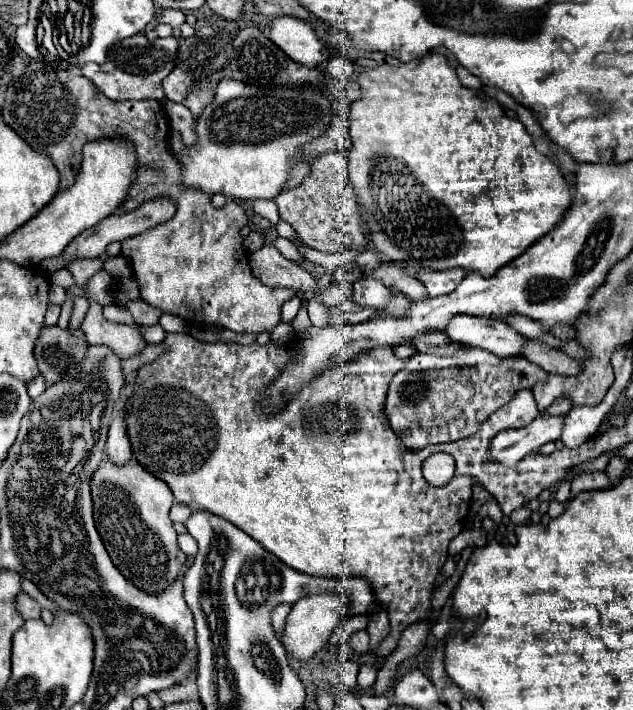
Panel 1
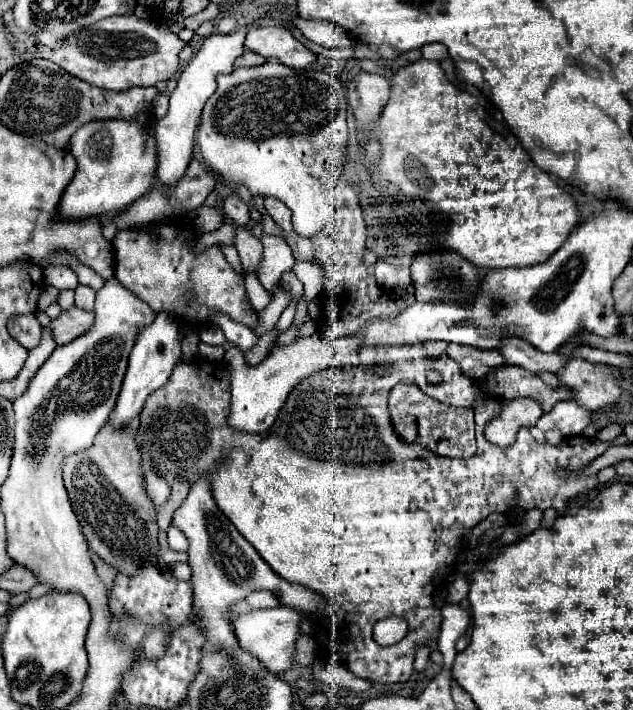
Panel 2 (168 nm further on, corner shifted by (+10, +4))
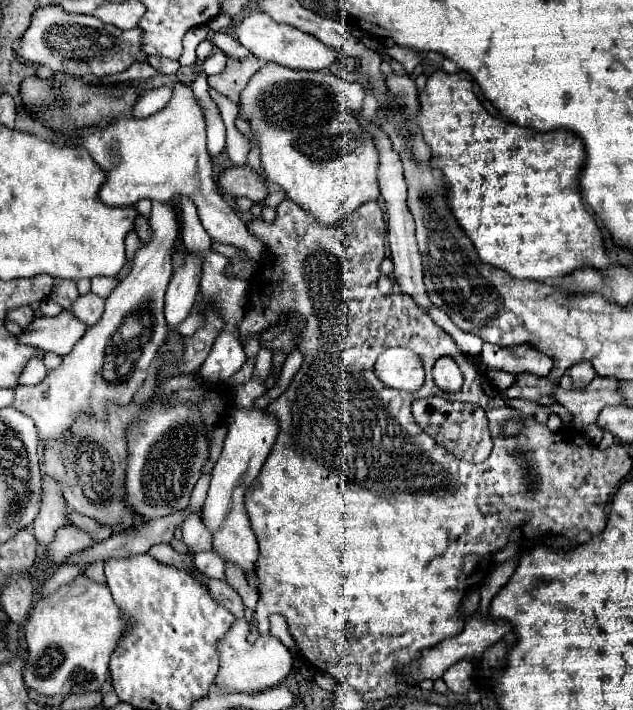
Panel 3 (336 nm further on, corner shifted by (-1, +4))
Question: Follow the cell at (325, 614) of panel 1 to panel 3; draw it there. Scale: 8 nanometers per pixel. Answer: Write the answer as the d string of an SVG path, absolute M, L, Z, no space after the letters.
M243 618L243 620L237 620L231 626L231 630L225 634L225 638L217 644L219 672L215 676L215 684L229 694L233 692L255 694L255 692L273 688L289 674L293 666L293 658L289 650L277 638L267 634L267 636L257 636L255 642L249 642L249 634L251 634L251 624Z

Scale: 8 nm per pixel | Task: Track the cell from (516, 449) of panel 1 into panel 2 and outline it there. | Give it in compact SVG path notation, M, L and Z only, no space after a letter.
M564 400L554 404L550 412L544 412L536 422L536 428L542 432L560 430L564 436L572 436L572 434L582 434L582 430L588 424L592 424L590 410L578 406L572 400Z

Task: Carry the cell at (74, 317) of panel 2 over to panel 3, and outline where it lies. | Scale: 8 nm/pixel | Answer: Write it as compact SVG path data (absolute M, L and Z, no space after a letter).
M63 310L59 316L41 316L35 318L19 336L17 340L21 344L39 348L43 352L55 352L59 356L65 356L71 352L75 342L85 334L87 326L79 324L75 316L71 316L67 310Z

